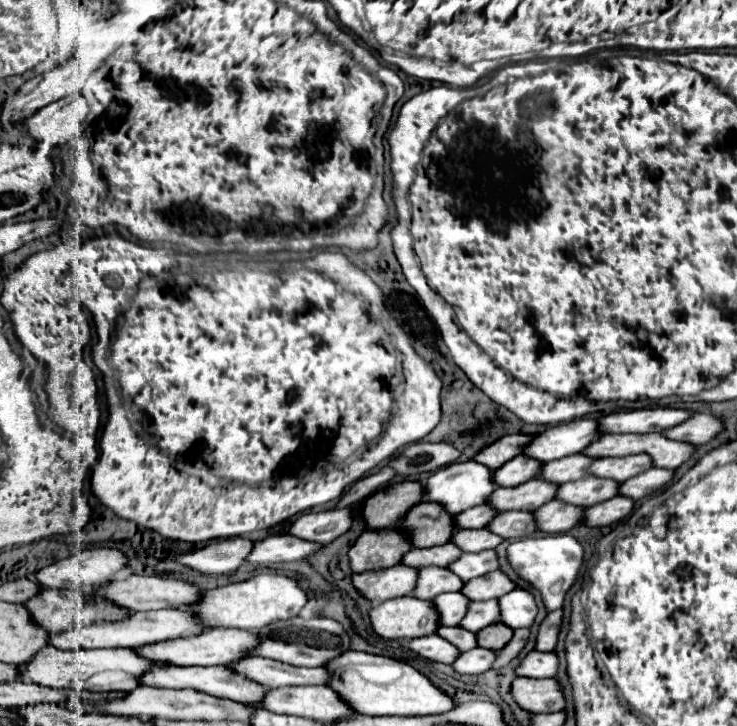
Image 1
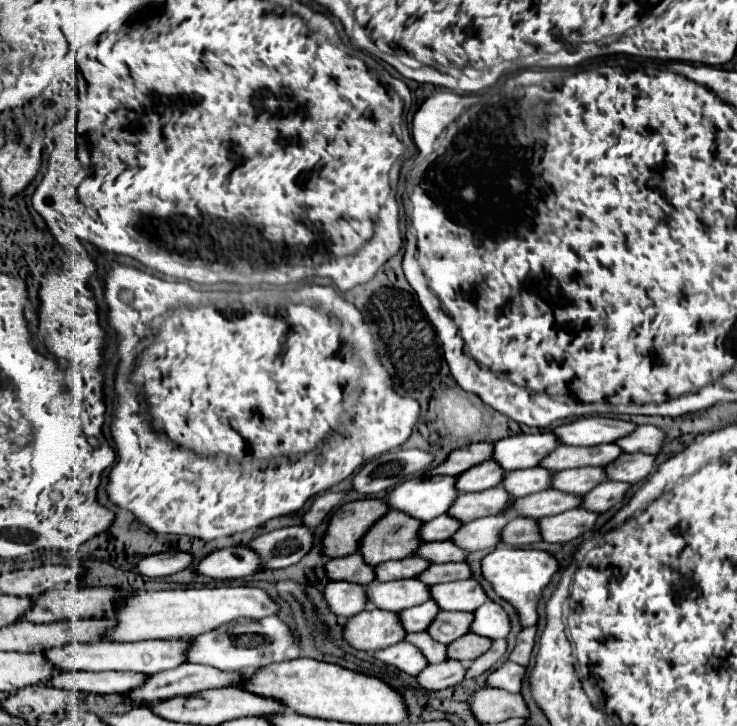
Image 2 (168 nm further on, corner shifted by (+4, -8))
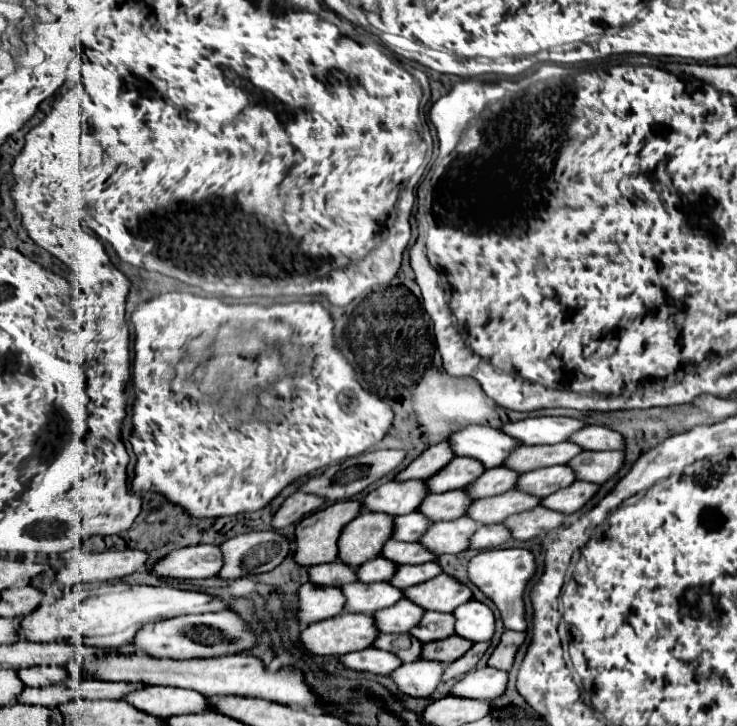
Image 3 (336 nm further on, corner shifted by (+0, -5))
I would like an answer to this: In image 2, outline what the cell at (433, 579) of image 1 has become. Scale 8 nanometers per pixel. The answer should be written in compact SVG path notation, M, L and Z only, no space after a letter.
M417 578L395 582L373 582L367 586L367 600L379 610L401 612L429 600L429 586Z

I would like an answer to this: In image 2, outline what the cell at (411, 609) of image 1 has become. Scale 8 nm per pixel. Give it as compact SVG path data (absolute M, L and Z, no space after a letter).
M369 608L345 622L343 636L349 646L375 652L401 642L405 638L405 630L397 620L397 614Z

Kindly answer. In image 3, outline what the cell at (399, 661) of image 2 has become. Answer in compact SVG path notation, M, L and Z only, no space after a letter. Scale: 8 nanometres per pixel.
M361 649L353 651L341 657L341 661L357 671L371 671L371 673L381 673L381 675L391 675L395 669L399 669L403 663L395 653L383 651L383 649Z

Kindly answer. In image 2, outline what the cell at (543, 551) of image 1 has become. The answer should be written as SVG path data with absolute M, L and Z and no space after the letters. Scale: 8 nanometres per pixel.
M495 548L481 560L481 572L483 578L493 586L497 596L515 608L521 626L529 628L537 624L537 602L541 598L543 588L551 582L551 576L557 572L557 560L541 550Z

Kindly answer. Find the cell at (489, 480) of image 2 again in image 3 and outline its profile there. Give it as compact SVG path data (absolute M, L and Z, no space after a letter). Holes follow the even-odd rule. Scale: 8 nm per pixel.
M455 457L441 473L435 473L429 481L433 485L433 493L445 493L453 489L465 489L471 485L477 477L481 477L485 471L485 465L473 457ZM445 485L445 487L443 487Z

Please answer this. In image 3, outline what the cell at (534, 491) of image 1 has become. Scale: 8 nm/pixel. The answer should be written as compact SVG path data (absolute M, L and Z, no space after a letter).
M457 489L449 493L433 493L425 499L421 513L433 521L453 521L467 515L475 499L467 493L467 489Z

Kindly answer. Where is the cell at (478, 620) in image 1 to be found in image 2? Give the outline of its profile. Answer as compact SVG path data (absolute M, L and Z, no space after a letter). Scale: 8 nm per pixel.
M439 612L439 616L429 624L427 634L433 640L447 646L453 640L461 638L463 634L467 634L471 622L473 622L471 612Z

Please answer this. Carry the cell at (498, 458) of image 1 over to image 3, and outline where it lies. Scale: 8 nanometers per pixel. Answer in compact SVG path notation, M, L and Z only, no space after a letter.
M449 443L433 445L433 447L425 449L407 469L397 473L395 479L401 479L401 481L405 481L405 479L429 479L429 477L433 477L433 473L441 471L453 457L455 457L455 453L453 453Z

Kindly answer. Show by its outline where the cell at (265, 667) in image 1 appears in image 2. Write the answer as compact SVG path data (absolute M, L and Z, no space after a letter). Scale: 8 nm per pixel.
M181 664L181 668L171 668L169 672L147 676L141 688L125 692L125 696L133 696L133 700L165 700L173 696L203 692L209 688L227 688L235 686L237 682L237 672L223 672L203 664Z

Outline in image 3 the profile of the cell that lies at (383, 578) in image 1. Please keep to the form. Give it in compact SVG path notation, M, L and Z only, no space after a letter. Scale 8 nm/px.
M309 583L301 585L299 597L299 621L305 625L337 617L345 611L345 595L341 587L321 587Z

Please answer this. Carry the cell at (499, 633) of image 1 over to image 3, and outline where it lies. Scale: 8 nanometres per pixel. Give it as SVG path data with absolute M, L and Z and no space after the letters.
M453 635L449 639L445 639L445 641L425 643L425 657L423 659L453 663L453 661L461 659L471 647L473 647L473 641L467 641L465 637Z

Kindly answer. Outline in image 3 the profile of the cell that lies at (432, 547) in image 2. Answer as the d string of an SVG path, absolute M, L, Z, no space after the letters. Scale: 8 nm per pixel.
M389 541L389 545L385 545L385 553L383 557L399 563L399 565L415 565L415 563L427 563L427 561L437 561L439 555L425 549L425 545L419 543L405 543L405 541Z

